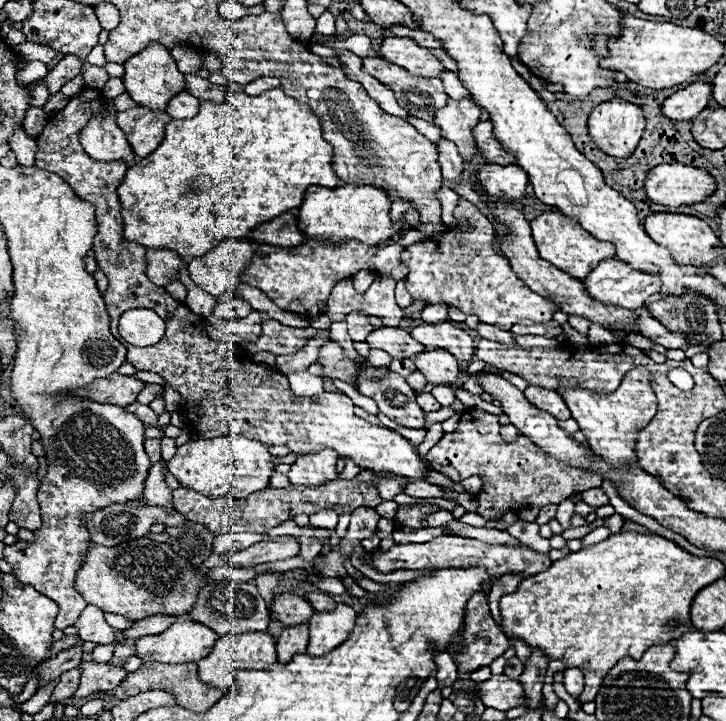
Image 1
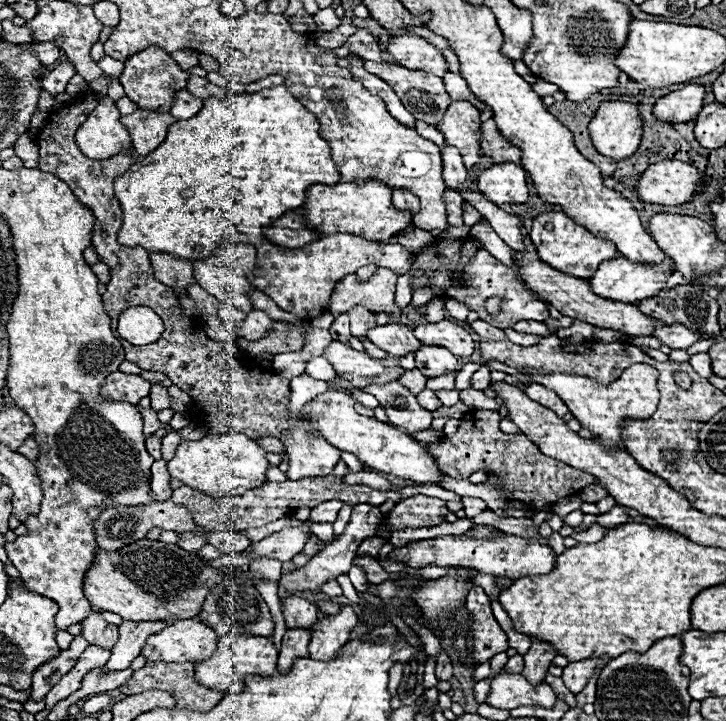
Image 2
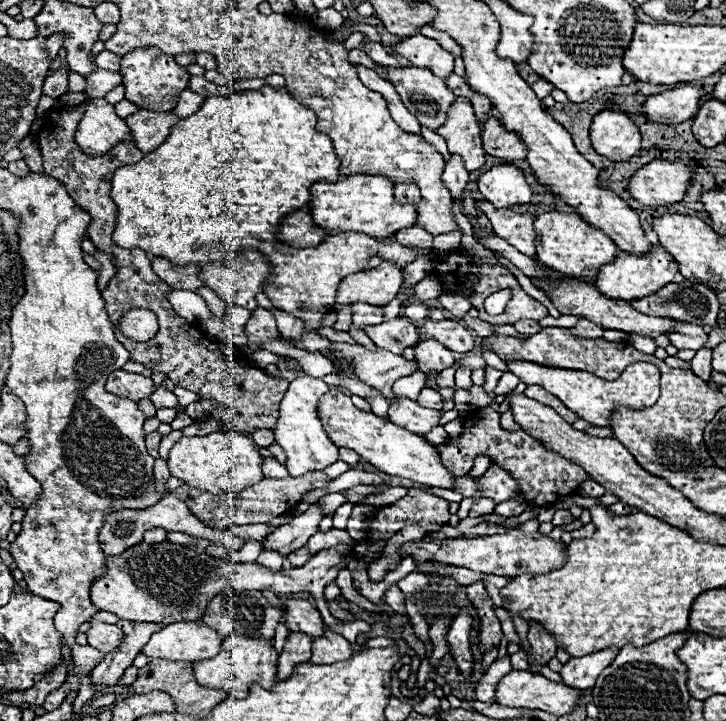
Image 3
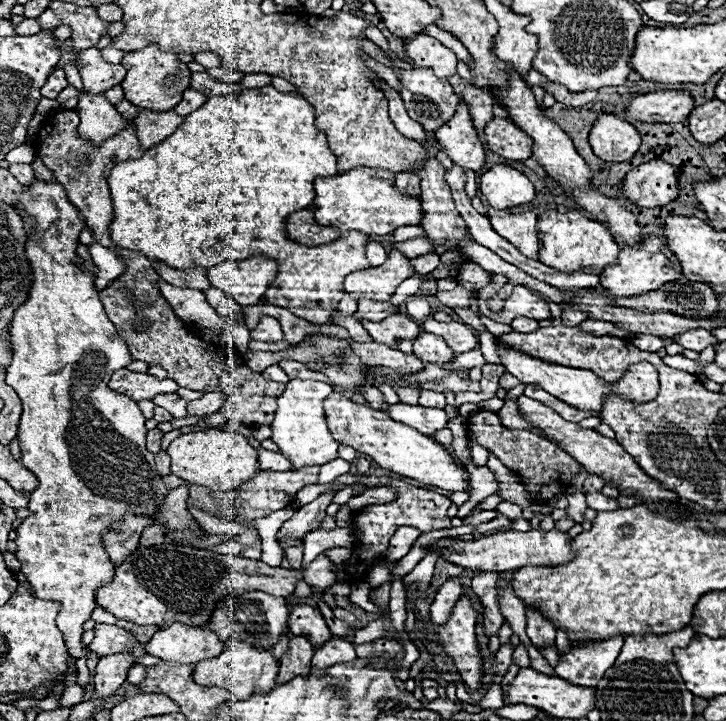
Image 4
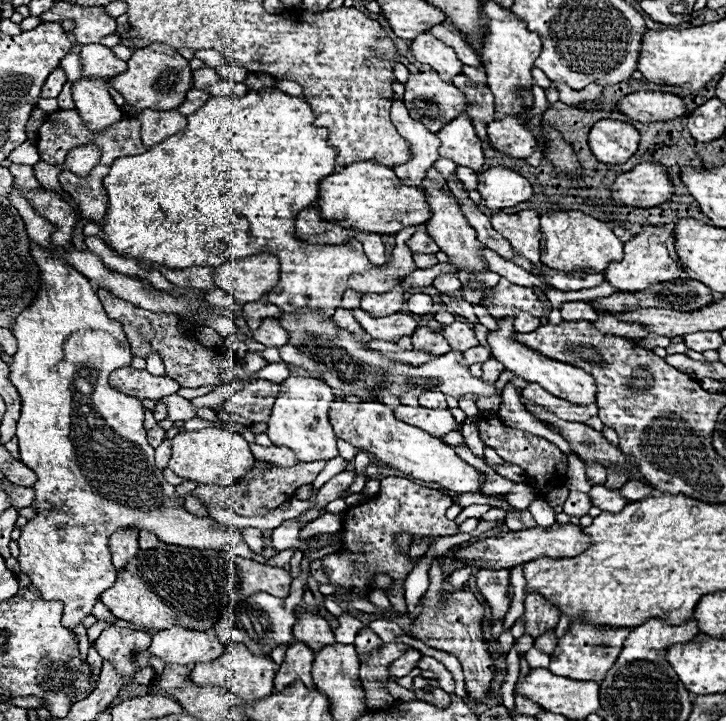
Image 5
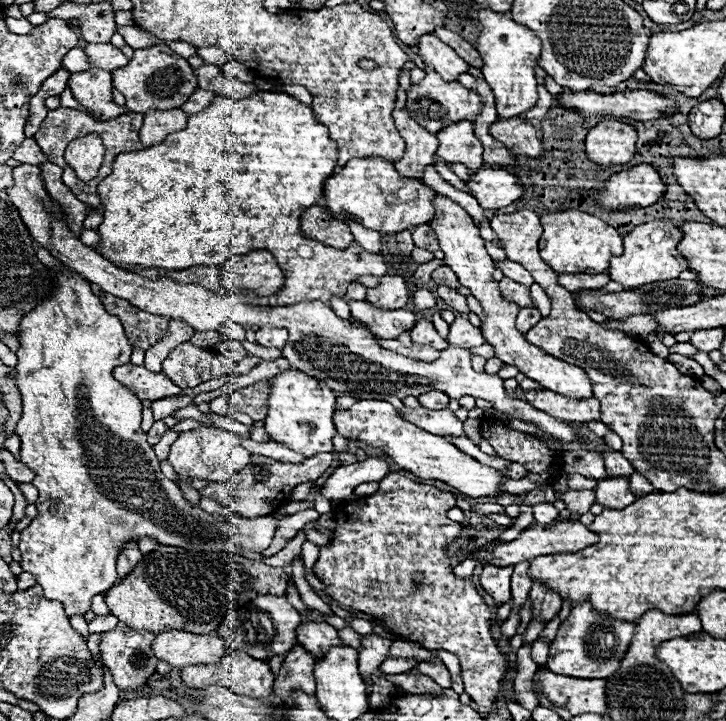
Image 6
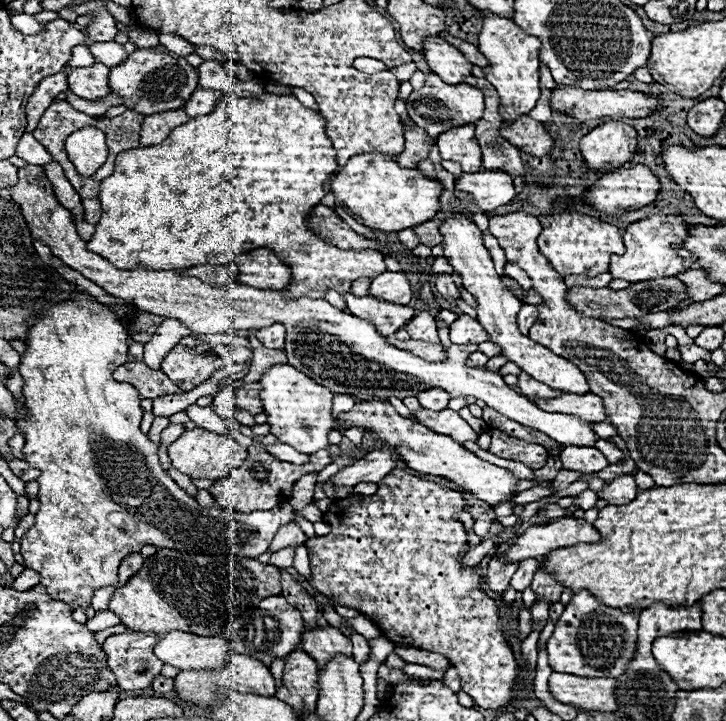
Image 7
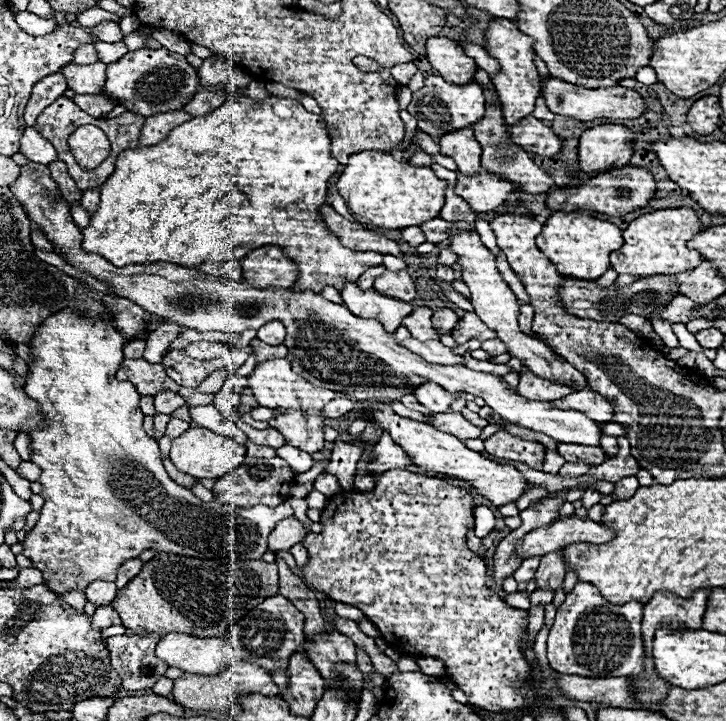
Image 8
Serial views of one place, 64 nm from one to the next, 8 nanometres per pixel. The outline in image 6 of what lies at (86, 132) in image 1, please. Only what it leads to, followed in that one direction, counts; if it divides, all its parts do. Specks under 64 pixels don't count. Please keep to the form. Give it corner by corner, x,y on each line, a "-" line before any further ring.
90,68
84,72
70,74
68,80
74,96
92,112
92,118
104,122
108,118
116,118
126,112
124,106
112,102
112,82
110,72
100,68

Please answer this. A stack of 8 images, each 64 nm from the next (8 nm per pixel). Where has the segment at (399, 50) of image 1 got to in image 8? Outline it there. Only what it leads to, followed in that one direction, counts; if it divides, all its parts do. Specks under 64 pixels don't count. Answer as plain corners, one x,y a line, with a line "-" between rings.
428,38
426,56
438,74
452,84
470,84
478,66
464,54
464,48
450,38

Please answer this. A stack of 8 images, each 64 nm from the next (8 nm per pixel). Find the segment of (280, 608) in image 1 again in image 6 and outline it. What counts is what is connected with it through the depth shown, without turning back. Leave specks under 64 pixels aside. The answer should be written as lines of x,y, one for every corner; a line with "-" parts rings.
306,622
296,630
298,644
316,658
324,658
332,646
346,646
338,638
338,630
326,622

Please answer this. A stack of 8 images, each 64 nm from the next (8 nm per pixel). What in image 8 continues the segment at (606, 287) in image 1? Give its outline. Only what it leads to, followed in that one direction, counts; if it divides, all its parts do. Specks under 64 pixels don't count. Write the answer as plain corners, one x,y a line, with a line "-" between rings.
664,208
650,214
642,214
632,220
624,230
624,246
610,254
610,264
618,274
636,274
636,276
654,276
654,274
678,274
680,270
692,270
702,262
698,250
686,246
696,234
704,230
700,216
694,208

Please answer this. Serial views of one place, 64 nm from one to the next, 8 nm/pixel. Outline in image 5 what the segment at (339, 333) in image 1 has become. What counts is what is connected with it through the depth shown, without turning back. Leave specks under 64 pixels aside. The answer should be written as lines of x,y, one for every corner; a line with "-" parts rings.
348,288
348,290
344,292
344,298
342,298
342,306
352,310
352,308
360,306
360,300
362,300
362,294
360,294
360,292
356,292
356,290
352,290
352,288

